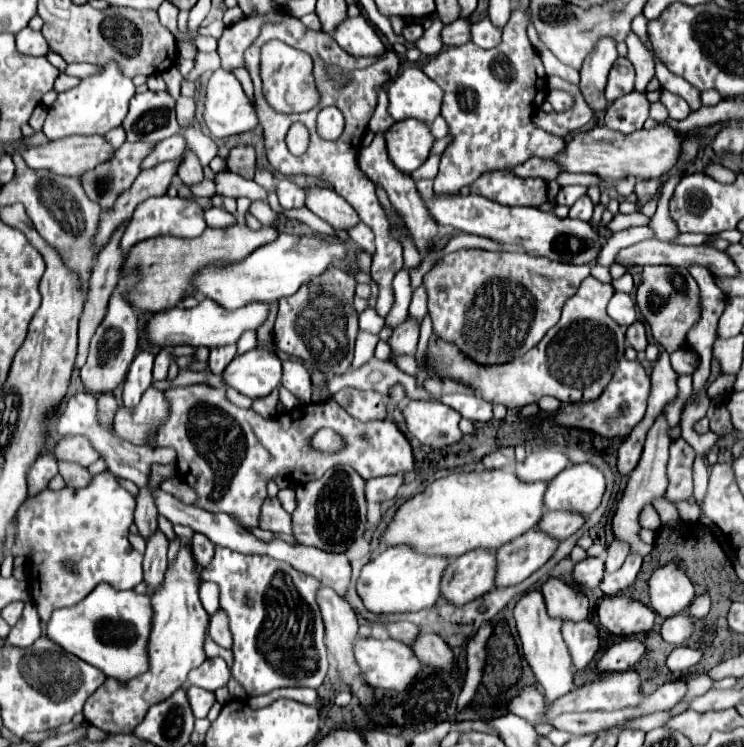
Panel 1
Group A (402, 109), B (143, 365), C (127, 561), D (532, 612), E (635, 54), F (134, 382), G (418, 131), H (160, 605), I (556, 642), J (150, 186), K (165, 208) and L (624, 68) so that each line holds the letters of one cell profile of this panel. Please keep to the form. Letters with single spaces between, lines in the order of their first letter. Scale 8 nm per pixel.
A
B F
C
D I
E
G
H
J
K
L

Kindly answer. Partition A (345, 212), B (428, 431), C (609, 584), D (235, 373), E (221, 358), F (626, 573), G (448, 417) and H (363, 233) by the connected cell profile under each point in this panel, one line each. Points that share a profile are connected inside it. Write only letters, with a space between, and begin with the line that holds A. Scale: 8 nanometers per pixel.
A
B G
C F
D
E
H

